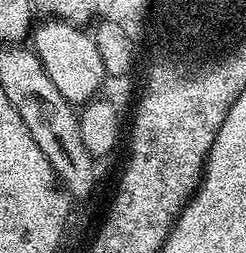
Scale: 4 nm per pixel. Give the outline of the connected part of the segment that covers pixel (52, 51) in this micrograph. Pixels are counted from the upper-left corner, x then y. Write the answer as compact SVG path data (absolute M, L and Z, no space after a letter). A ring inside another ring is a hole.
M55 18L45 21L45 24L37 23L30 36L35 54L42 62L46 74L50 74L50 82L54 82L58 90L62 90L62 98L66 98L74 106L83 106L99 93L96 91L99 90L100 83L106 80L98 46L83 27Z

